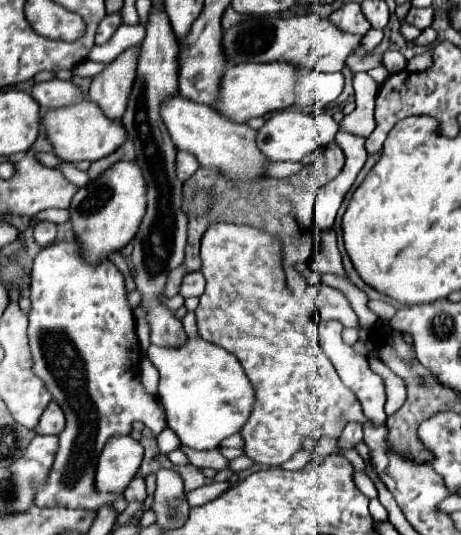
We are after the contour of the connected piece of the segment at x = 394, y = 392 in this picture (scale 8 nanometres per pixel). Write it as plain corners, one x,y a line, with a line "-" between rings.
370,359
370,365
372,365
372,369
374,369
378,375
382,375
384,381
386,381
386,393
388,393
386,413
388,413
388,415
394,415
394,413
404,405
404,401
406,401
406,383
404,383
404,379
400,379
400,377
398,377
390,367
386,367
386,365
382,365
382,363
374,361
374,359

